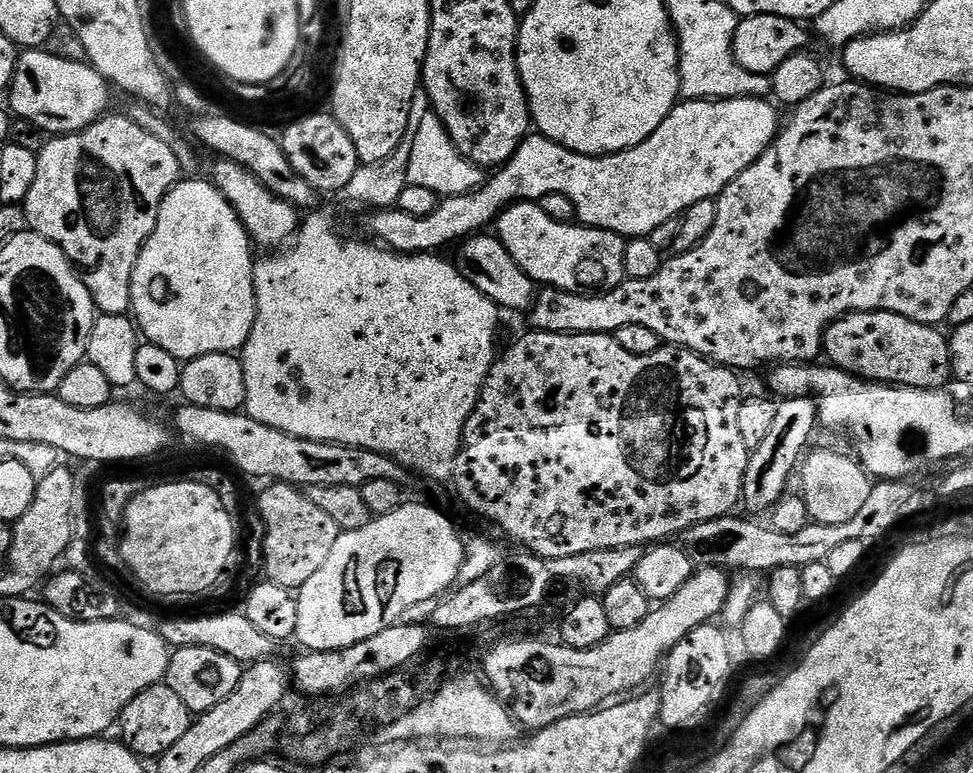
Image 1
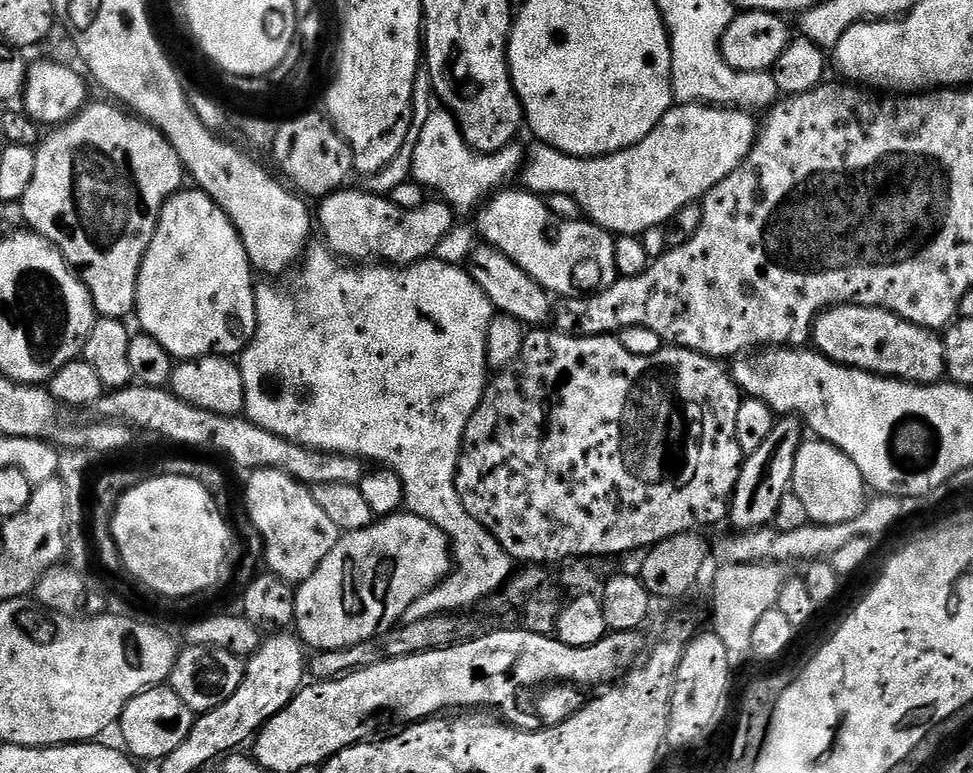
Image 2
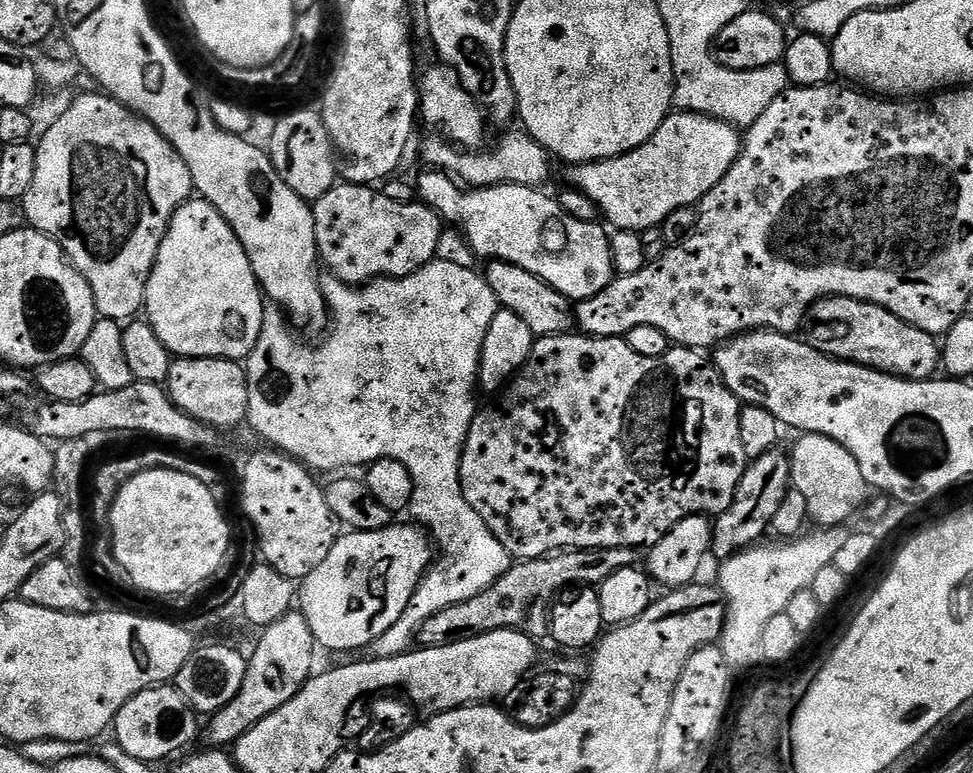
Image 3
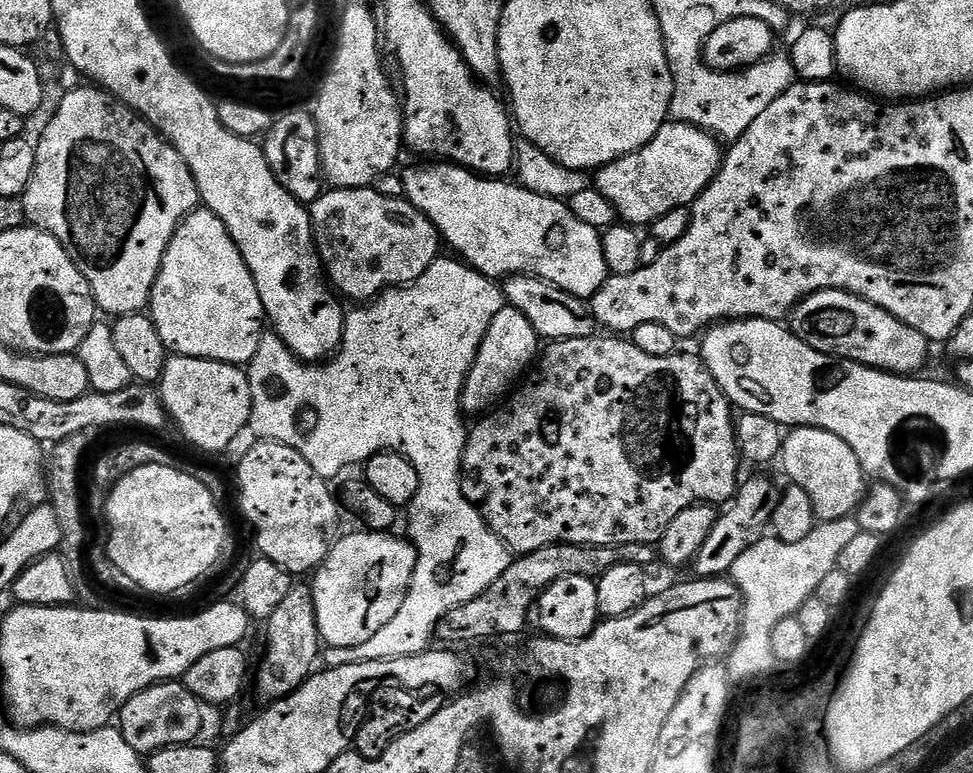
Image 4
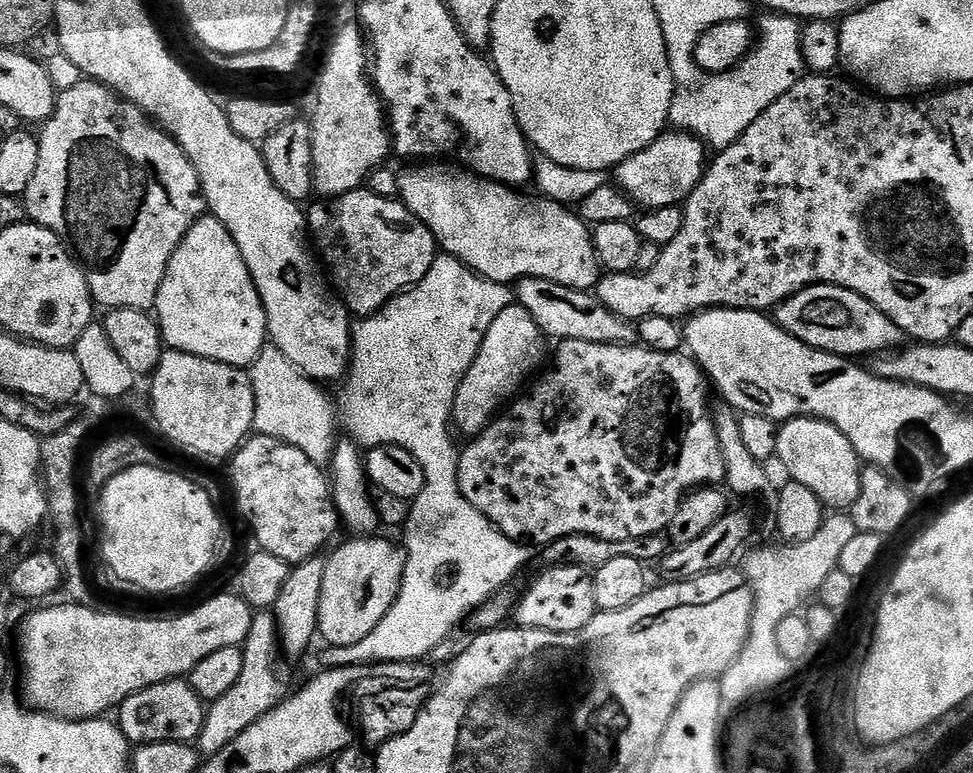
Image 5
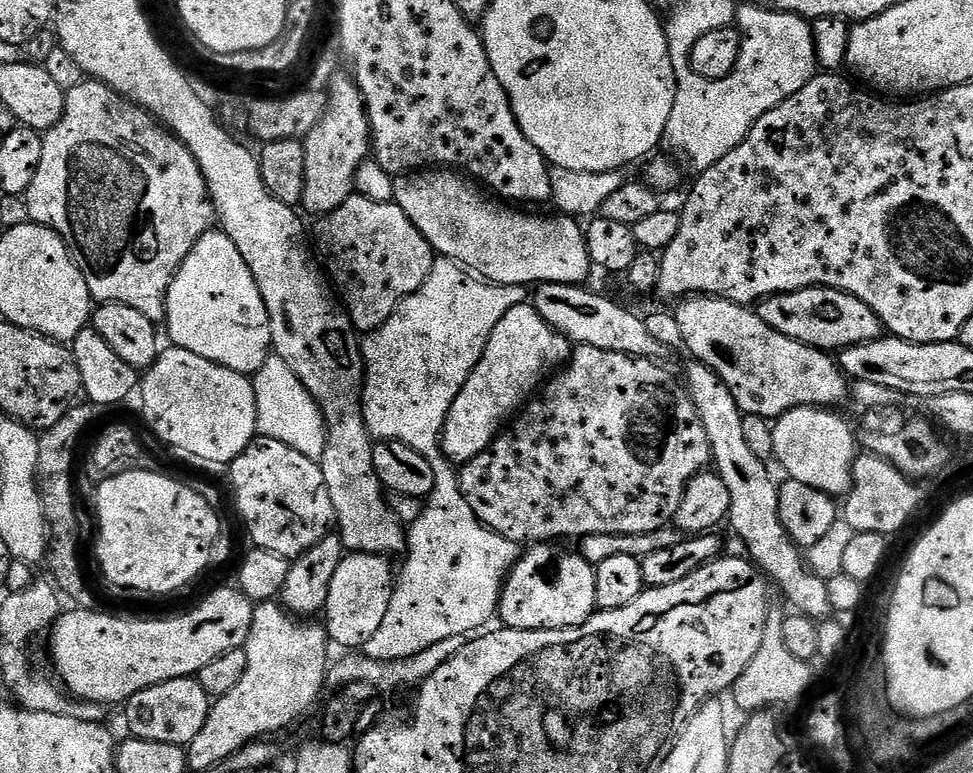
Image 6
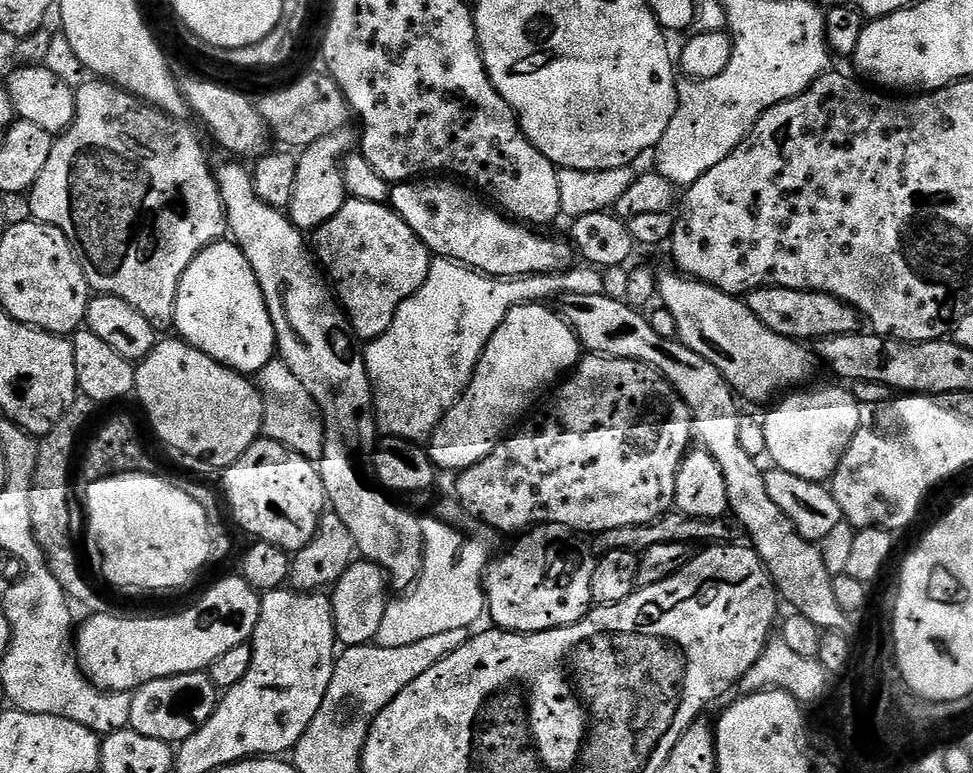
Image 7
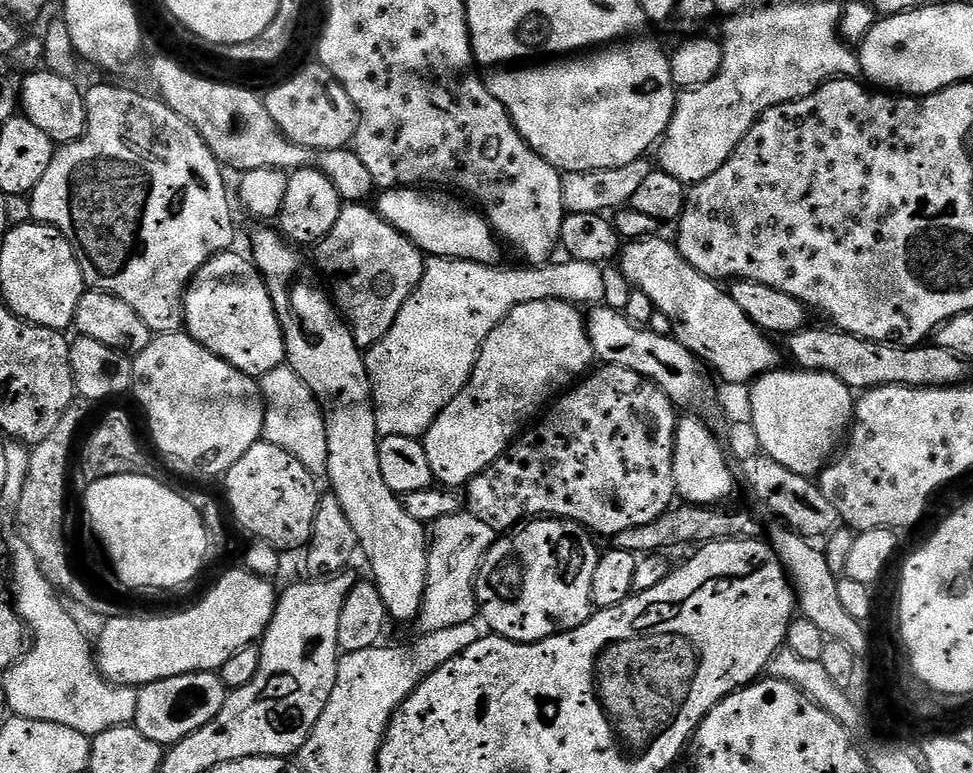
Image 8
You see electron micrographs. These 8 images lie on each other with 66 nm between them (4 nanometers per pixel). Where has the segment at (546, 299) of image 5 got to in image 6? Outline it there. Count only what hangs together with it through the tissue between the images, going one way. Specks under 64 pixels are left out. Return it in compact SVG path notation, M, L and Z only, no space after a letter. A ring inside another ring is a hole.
M537 284L530 296L532 307L542 314L542 318L556 332L560 332L573 345L598 346L598 350L610 350L627 356L656 358L662 349L646 330L644 316L635 316L628 308L623 308L608 296L591 292L588 286L578 284Z

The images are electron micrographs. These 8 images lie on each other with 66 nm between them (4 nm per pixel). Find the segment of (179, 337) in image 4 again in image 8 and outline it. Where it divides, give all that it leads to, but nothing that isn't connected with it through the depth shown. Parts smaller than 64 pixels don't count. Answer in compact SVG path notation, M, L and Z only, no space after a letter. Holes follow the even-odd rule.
M236 250L220 252L210 257L197 270L184 298L184 323L188 335L193 336L202 346L206 346L206 350L218 354L218 358L242 370L242 374L259 378L285 363L284 334L278 322L278 314L274 310L274 302L264 284L264 277L260 275L260 269L254 266L247 255L244 256L239 256Z

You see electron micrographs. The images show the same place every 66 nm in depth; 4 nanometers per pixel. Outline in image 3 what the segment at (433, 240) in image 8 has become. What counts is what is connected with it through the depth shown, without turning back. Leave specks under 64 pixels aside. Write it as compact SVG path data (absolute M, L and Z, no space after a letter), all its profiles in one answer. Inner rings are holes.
M424 170L420 176L420 181L415 181L414 188L418 193L419 199L428 207L433 208L436 211L441 221L447 222L448 220L452 224L457 224L458 227L464 231L464 236L468 239L468 244L477 252L480 256L488 256L489 261L493 260L505 260L510 262L514 266L522 266L522 270L530 270L530 274L534 274L542 282L546 282L554 290L558 290L563 296L569 300L569 302L579 302L586 298L594 298L594 294L598 294L602 290L606 290L606 286L614 278L612 271L612 242L609 233L603 232L600 229L599 223L591 224L590 222L578 222L578 218L570 218L564 215L562 206L559 199L555 195L547 196L547 191L538 188L527 188L526 186L518 186L517 184L499 184L498 186L490 186L489 188L469 188L461 186L457 181L453 180L451 176L445 174L445 172L437 172L435 170Z

